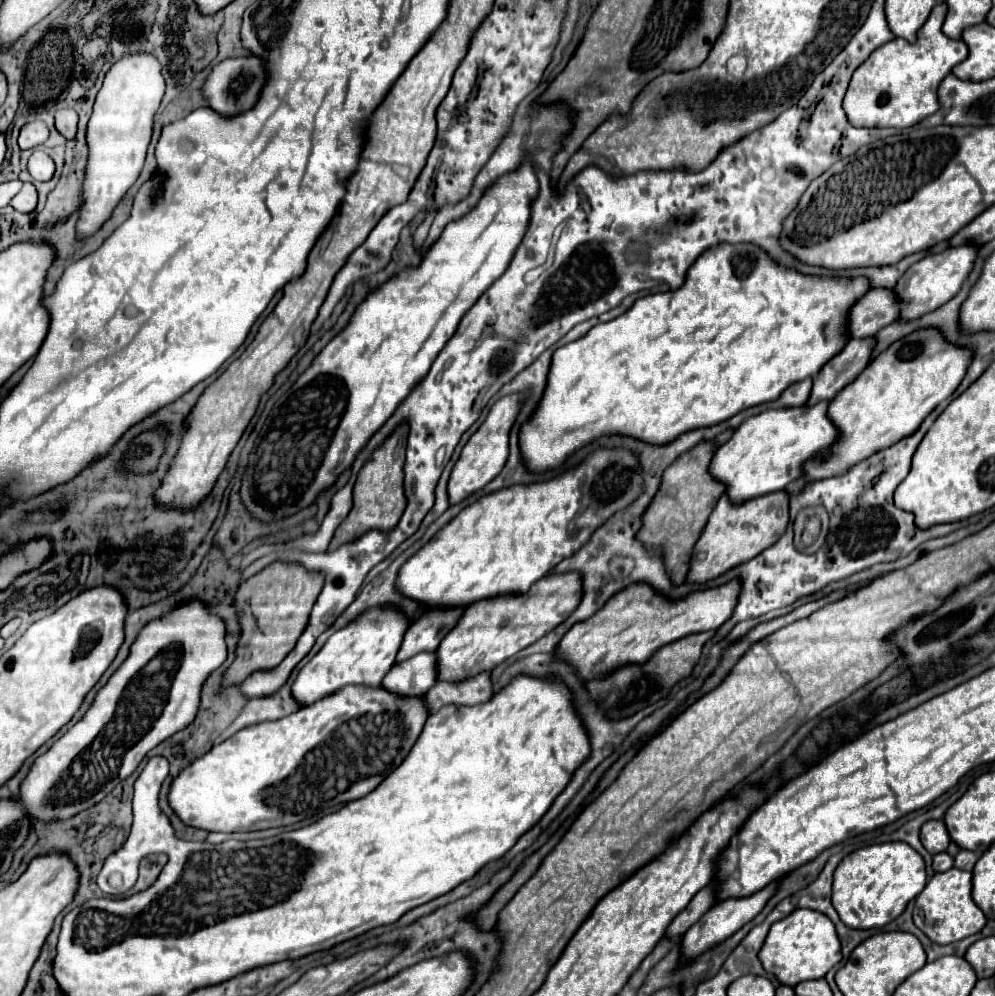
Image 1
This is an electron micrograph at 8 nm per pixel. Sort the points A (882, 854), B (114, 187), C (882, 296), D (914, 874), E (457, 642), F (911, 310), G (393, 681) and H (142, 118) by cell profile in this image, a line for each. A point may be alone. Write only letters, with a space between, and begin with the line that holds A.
A D
B H
C
E
F
G

